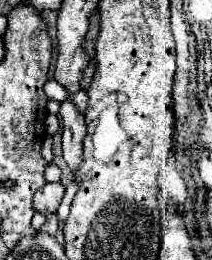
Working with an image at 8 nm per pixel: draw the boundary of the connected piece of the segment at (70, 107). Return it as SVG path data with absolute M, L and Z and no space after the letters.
M66 99L60 105L60 117L62 117L62 123L64 123L64 129L62 129L64 161L70 167L70 171L74 173L76 165L80 165L80 141L84 141L86 121L76 111L76 107L74 107L74 103L70 99Z

